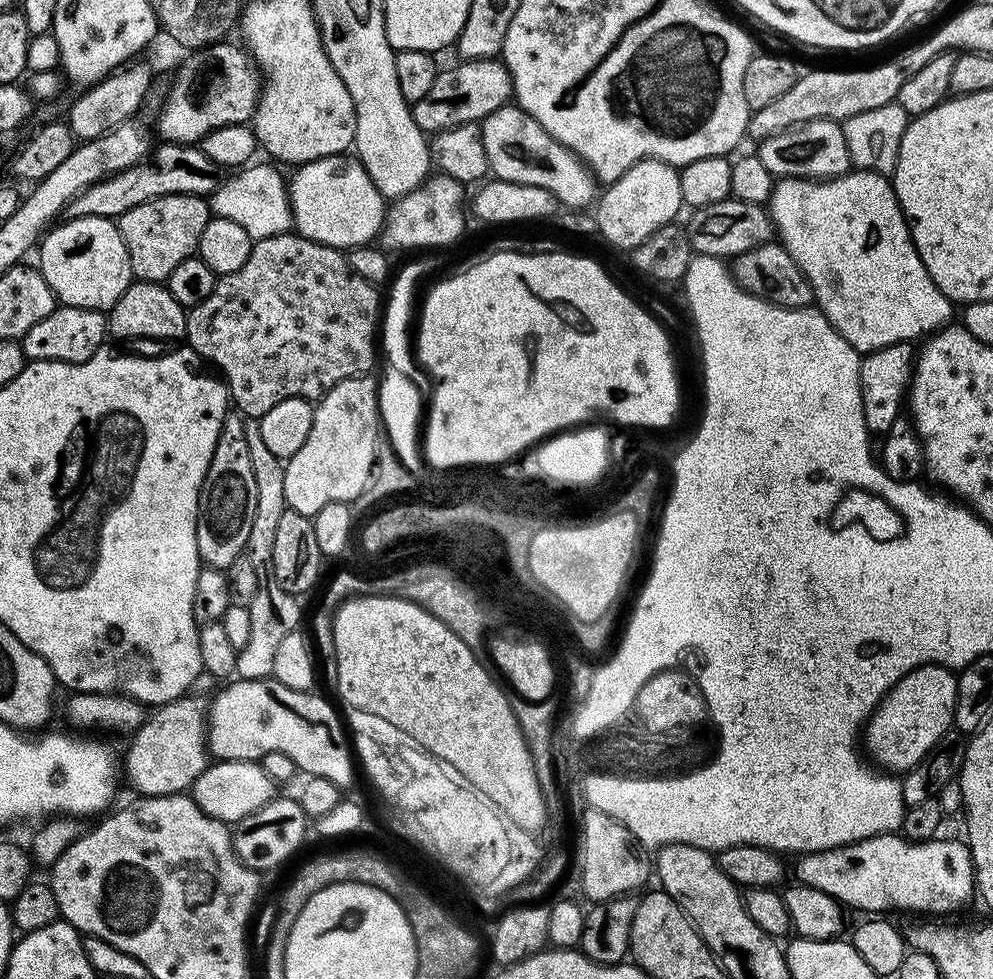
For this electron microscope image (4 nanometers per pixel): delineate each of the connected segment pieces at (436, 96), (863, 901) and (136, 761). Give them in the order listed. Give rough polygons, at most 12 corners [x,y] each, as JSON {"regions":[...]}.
{"regions":[[[503,59],[437,71],[411,105],[425,134],[475,124],[514,96]],[[960,840],[805,852],[801,885],[860,914],[944,918],[976,892]],[[209,705],[153,707],[122,756],[141,797],[184,794],[210,763]]]}

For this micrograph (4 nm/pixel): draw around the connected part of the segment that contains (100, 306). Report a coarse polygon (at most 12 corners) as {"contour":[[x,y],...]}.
{"contour":[[117,221],[49,227],[40,273],[61,305],[107,313],[134,282]]}

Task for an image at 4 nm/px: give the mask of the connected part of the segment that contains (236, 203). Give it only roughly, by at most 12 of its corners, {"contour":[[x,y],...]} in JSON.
{"contour":[[241,167],[207,197],[254,242],[294,228],[286,176]]}

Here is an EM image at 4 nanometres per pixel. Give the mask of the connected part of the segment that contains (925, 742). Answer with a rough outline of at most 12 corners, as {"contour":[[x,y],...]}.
{"contour":[[907,672],[876,705],[863,743],[907,774],[953,727],[956,676]]}

